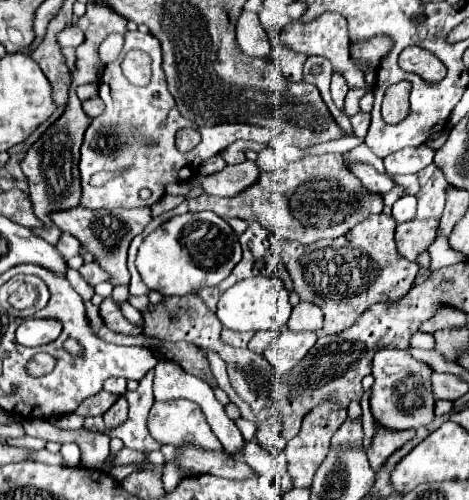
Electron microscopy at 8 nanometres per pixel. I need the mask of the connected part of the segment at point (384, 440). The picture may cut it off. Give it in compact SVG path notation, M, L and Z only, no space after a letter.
M376 424L376 434L374 434L374 440L372 440L372 446L366 450L368 454L368 460L370 460L370 466L374 472L378 472L384 462L396 452L400 450L408 440L414 438L414 430L404 430L404 432L392 432L392 430L384 430L382 432L382 426Z

